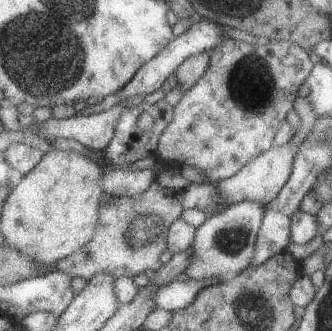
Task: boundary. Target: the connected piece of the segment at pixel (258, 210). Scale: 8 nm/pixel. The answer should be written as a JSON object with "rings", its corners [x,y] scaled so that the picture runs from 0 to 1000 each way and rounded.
{"rings":[[[744,604],[627,656],[599,686],[593,725],[575,752],[584,789],[560,819],[569,837],[599,849],[657,852],[747,816],[774,776],[780,713],[804,644],[807,622]]]}

